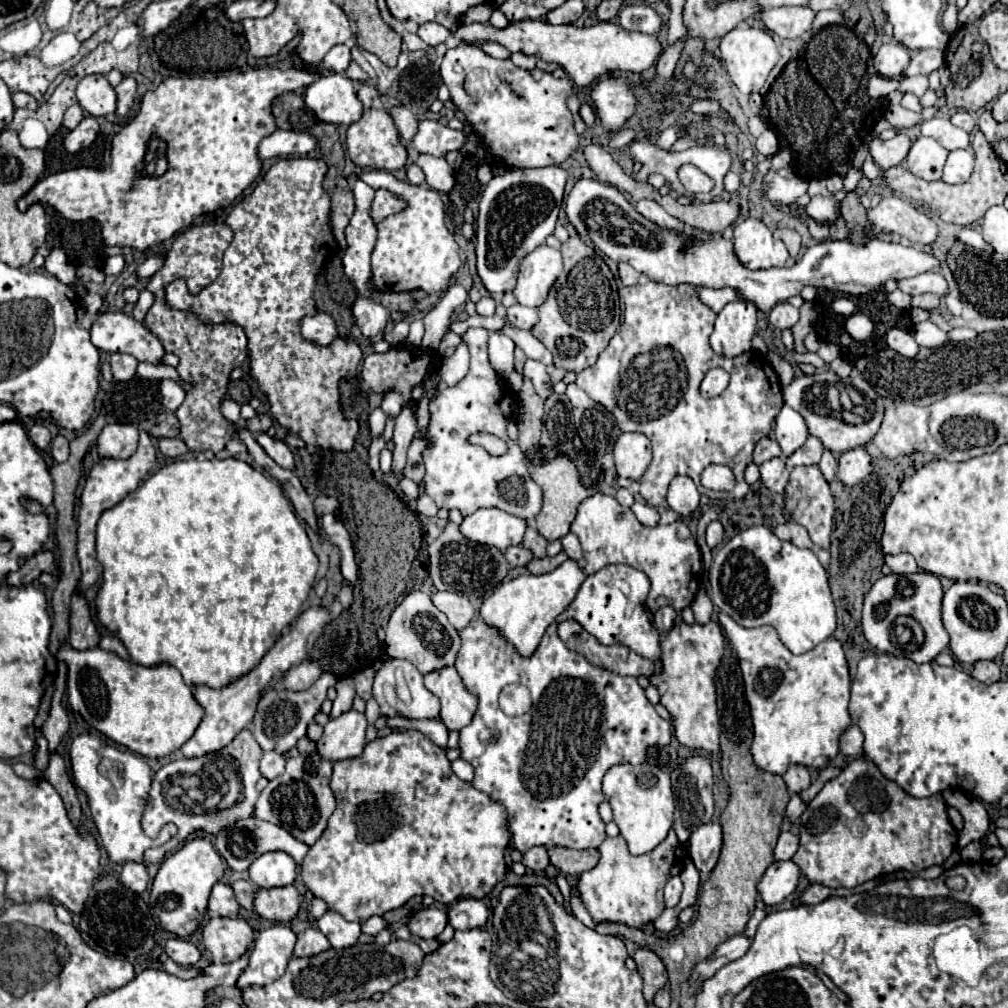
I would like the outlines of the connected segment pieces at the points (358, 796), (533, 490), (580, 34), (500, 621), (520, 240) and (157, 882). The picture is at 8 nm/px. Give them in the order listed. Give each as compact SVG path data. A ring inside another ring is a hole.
M397 730L391 732L383 738L375 738L373 742L367 744L363 756L357 760L343 760L333 764L333 776L331 776L331 790L337 800L337 808L329 818L327 830L323 836L309 848L303 864L301 864L301 874L305 886L313 892L313 896L321 898L327 902L329 910L339 912L345 920L355 920L355 922L365 922L371 916L385 914L389 910L395 910L403 906L409 898L413 896L433 896L441 904L451 904L459 898L485 898L491 888L503 880L505 876L505 848L509 844L509 832L507 832L507 812L501 804L493 804L485 792L479 792L473 788L471 782L463 782L455 776L451 770L451 762L447 758L445 748L439 748L433 744L427 736L423 736L417 730Z
M467 328L461 338L471 354L471 370L457 386L441 386L437 398L429 404L431 422L425 438L431 440L431 446L423 454L425 494L435 500L437 508L459 508L463 516L469 516L479 508L499 508L511 516L533 520L541 510L541 488L531 480L519 444L509 442L507 436L507 424L515 404L513 398L517 394L511 392L507 384L503 386L501 380L497 380L497 374L489 364L487 330ZM477 432L489 432L503 438L509 446L507 454L491 456L485 448L469 444L467 438Z
M519 20L511 22L507 28L495 28L491 24L471 22L471 24L461 24L453 36L465 44L497 42L505 46L509 52L523 52L527 56L537 56L545 62L557 62L559 66L563 66L567 76L577 86L589 86L601 74L611 70L643 72L655 62L655 58L659 58L661 52L657 36L629 32L613 22L599 22L589 28L577 28L573 24L553 26L545 20Z
M571 558L547 574L517 576L495 588L493 596L489 596L483 602L479 616L489 626L499 628L501 634L507 636L515 644L515 648L517 648L517 652L521 652L521 656L531 656L535 652L535 648L539 646L547 626L573 602L573 598L585 578L587 576L585 576L583 568L579 566L579 562L575 562Z
M561 166L547 168L509 168L503 176L493 176L485 186L485 192L479 202L477 216L477 272L487 290L513 290L517 282L517 272L521 260L533 252L537 246L545 244L545 238L553 234L557 214L563 202L563 188L567 182L567 172Z
M209 836L189 840L175 854L165 858L165 862L161 864L161 868L153 880L151 894L149 894L149 906L157 914L161 928L179 938L189 938L203 922L211 888L213 888L213 884L219 882L223 872L225 872L223 858L211 844Z

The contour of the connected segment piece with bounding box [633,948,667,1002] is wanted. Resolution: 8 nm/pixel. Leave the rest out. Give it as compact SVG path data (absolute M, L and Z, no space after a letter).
M639 948L633 956L633 960L637 962L637 970L643 976L643 996L651 1002L653 996L657 994L657 990L661 990L667 984L667 970L661 962L661 958L651 952L649 948Z

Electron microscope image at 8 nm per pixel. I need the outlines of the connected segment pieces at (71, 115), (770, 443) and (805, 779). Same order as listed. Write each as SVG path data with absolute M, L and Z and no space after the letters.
M73 104L67 112L65 112L65 120L63 120L63 126L65 128L69 128L69 130L73 130L73 128L77 128L77 124L83 120L83 108L79 106L79 104Z
M767 436L767 438L763 438L763 440L757 442L755 452L753 452L753 462L755 462L757 466L761 466L765 460L769 460L769 458L773 458L773 456L779 456L779 454L781 454L779 444L777 444L771 436Z
M801 764L789 766L785 770L785 774L783 774L783 780L785 780L785 784L787 784L787 788L789 788L791 794L799 794L799 792L807 790L809 784L811 784L809 770L807 770L807 766L801 766Z

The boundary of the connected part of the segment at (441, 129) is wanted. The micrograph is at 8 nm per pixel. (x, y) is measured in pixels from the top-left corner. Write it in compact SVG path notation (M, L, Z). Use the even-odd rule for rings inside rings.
M421 120L417 134L411 140L411 146L417 152L445 156L449 150L461 150L467 142L467 136L461 130L451 130L437 120Z

